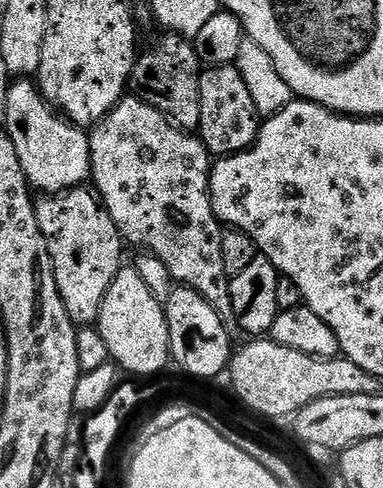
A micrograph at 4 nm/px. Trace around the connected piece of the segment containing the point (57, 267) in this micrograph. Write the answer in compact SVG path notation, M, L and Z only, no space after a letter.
M88 187L45 194L36 201L39 230L47 238L55 282L67 306L67 314L78 326L93 326L101 317L103 298L121 273L123 241L111 214Z

